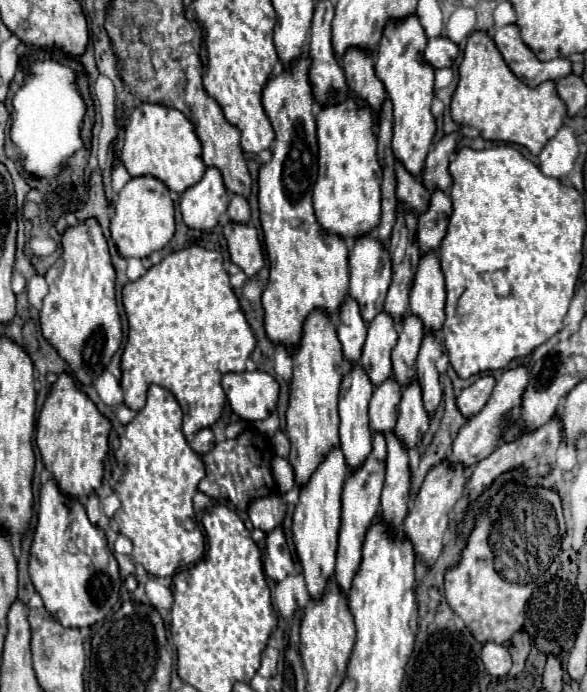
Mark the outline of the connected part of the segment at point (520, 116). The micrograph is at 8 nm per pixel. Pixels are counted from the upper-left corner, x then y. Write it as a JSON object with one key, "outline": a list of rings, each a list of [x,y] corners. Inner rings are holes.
{"outline":[[[475,30],[467,40],[459,66],[459,84],[451,98],[451,116],[461,126],[477,128],[485,140],[513,142],[529,148],[531,154],[539,154],[543,144],[563,126],[567,108],[553,80],[535,88],[523,84],[505,64],[493,38],[487,32]]]}

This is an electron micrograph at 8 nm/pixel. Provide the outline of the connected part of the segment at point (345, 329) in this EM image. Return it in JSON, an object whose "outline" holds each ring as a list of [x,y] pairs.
{"outline":[[[347,296],[341,304],[337,336],[343,344],[345,358],[349,362],[359,362],[361,348],[363,348],[363,342],[367,336],[367,326],[359,312],[359,304],[355,304],[355,300],[351,300],[351,296]]]}

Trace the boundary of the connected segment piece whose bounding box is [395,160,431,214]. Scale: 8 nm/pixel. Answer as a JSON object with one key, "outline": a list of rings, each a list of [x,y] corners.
{"outline":[[[399,160],[395,164],[395,174],[397,174],[397,198],[409,204],[411,210],[417,214],[427,210],[431,192],[423,186],[423,182],[415,178],[411,172],[407,172],[407,168]]]}

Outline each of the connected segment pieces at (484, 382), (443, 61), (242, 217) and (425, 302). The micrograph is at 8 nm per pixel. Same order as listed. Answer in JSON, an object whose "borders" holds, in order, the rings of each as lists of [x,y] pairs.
{"borders":[[[[491,374],[487,376],[481,376],[475,384],[471,384],[469,388],[465,388],[459,396],[457,396],[457,406],[461,410],[461,414],[465,418],[477,414],[489,400],[491,396],[491,390],[495,386],[495,378]]],[[[437,36],[437,38],[429,38],[427,48],[425,48],[425,60],[433,66],[433,68],[447,68],[455,62],[459,54],[459,48],[455,42],[447,40],[445,36]]],[[[233,194],[227,212],[229,212],[229,218],[233,222],[247,224],[249,222],[249,204],[247,204],[247,198],[245,196],[239,196],[239,194]]],[[[429,250],[429,252],[423,252],[419,260],[411,296],[409,296],[409,308],[415,316],[423,320],[427,330],[435,332],[445,322],[443,306],[445,306],[443,270],[441,270],[437,252]]]]}

